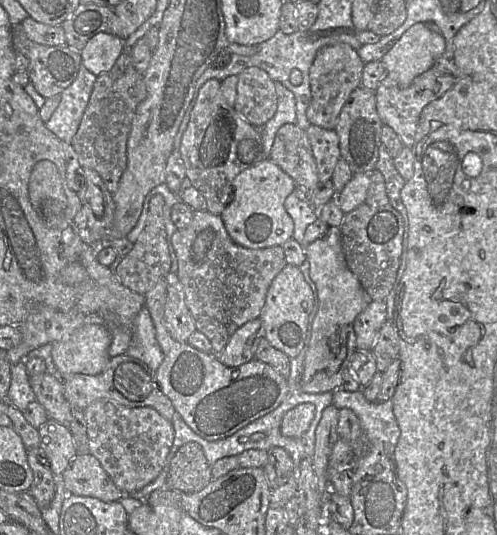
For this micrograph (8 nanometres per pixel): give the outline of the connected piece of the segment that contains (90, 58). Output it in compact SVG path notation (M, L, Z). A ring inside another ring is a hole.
M101 32L93 36L80 51L84 67L96 76L109 71L124 49L124 39Z

